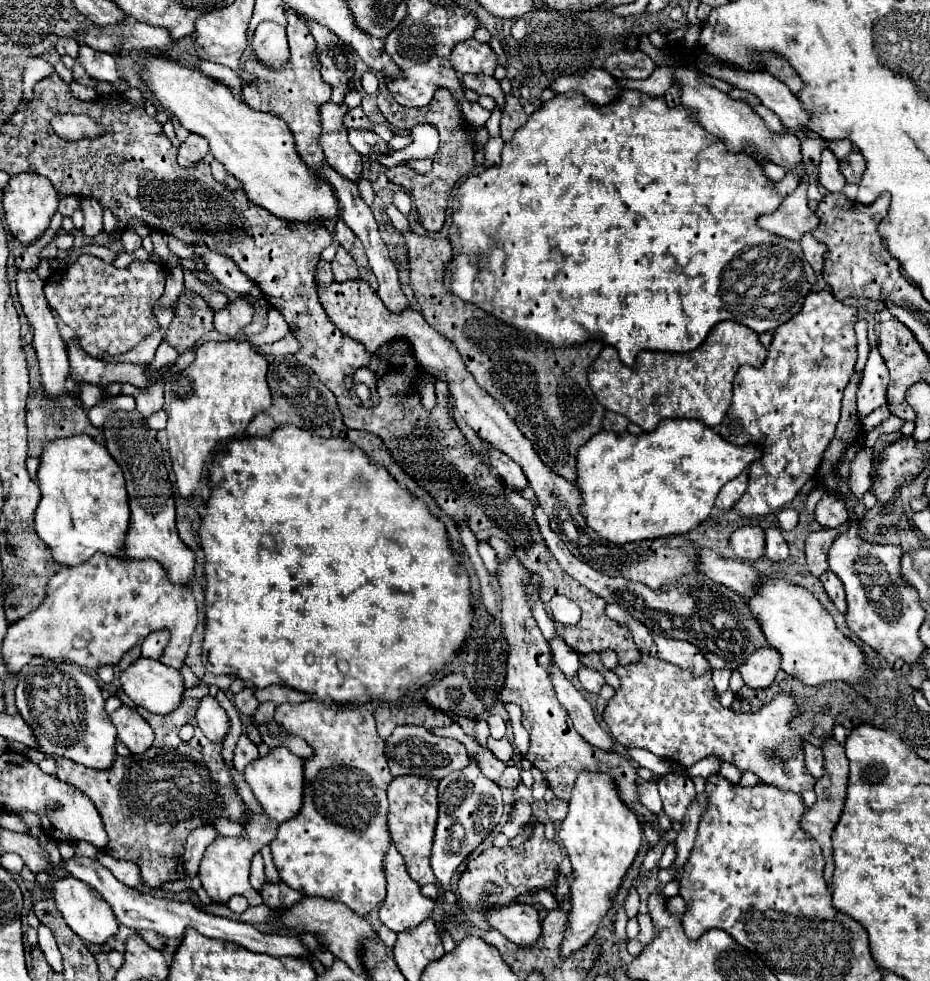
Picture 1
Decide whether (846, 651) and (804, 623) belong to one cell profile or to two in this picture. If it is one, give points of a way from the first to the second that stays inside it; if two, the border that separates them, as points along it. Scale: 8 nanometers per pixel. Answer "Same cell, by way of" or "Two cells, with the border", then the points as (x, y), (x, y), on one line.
Same cell, by way of (824, 645)

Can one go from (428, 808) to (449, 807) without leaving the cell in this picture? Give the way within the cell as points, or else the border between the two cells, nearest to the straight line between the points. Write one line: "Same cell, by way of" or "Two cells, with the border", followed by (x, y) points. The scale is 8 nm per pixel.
Two cells, with the border (438, 885), (436, 875), (434, 874), (431, 865), (431, 855), (433, 841), (435, 838), (437, 817), (439, 814), (439, 800), (437, 791), (439, 781)

